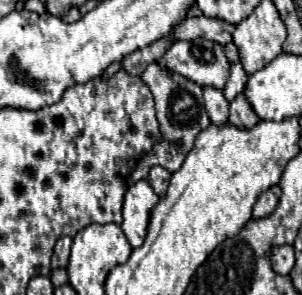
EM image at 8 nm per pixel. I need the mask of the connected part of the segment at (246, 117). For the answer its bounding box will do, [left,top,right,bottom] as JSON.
[230,92,258,128]

